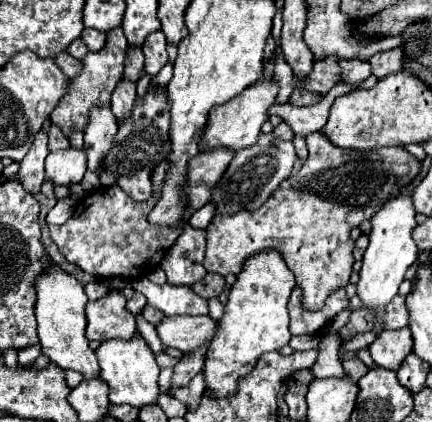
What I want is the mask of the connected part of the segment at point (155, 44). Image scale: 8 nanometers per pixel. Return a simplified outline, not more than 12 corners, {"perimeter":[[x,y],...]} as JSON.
{"perimeter":[[161,30],[143,44],[145,72],[157,76],[167,62]]}

